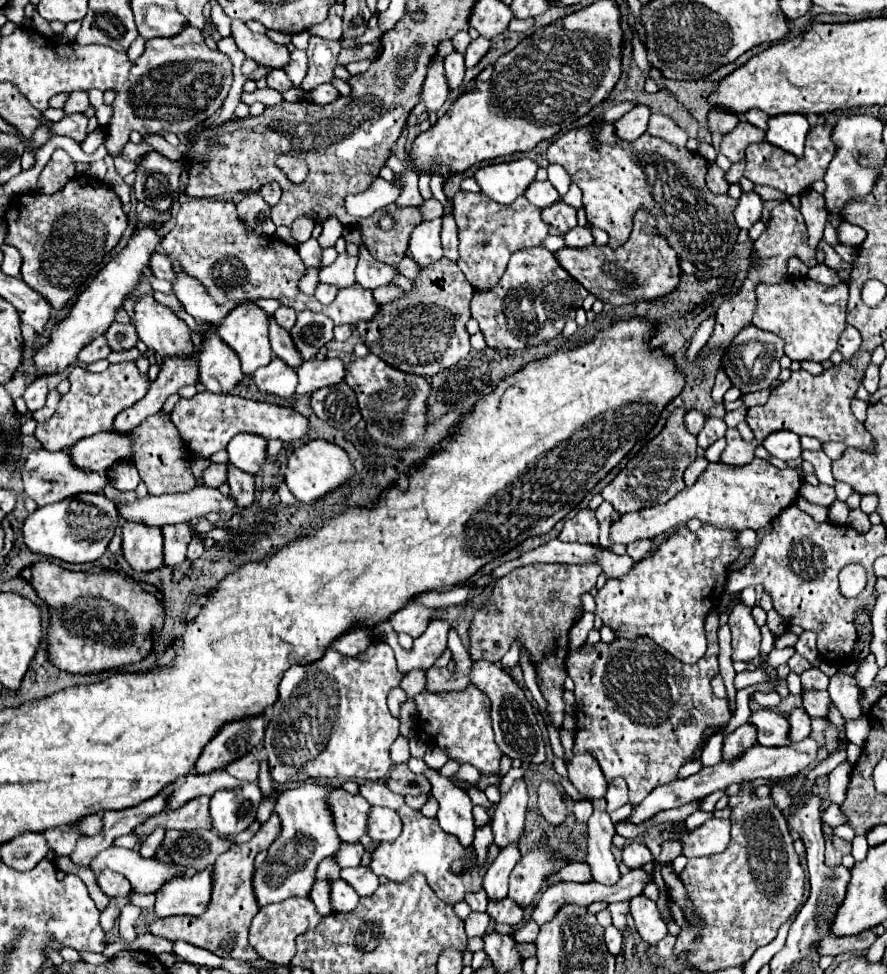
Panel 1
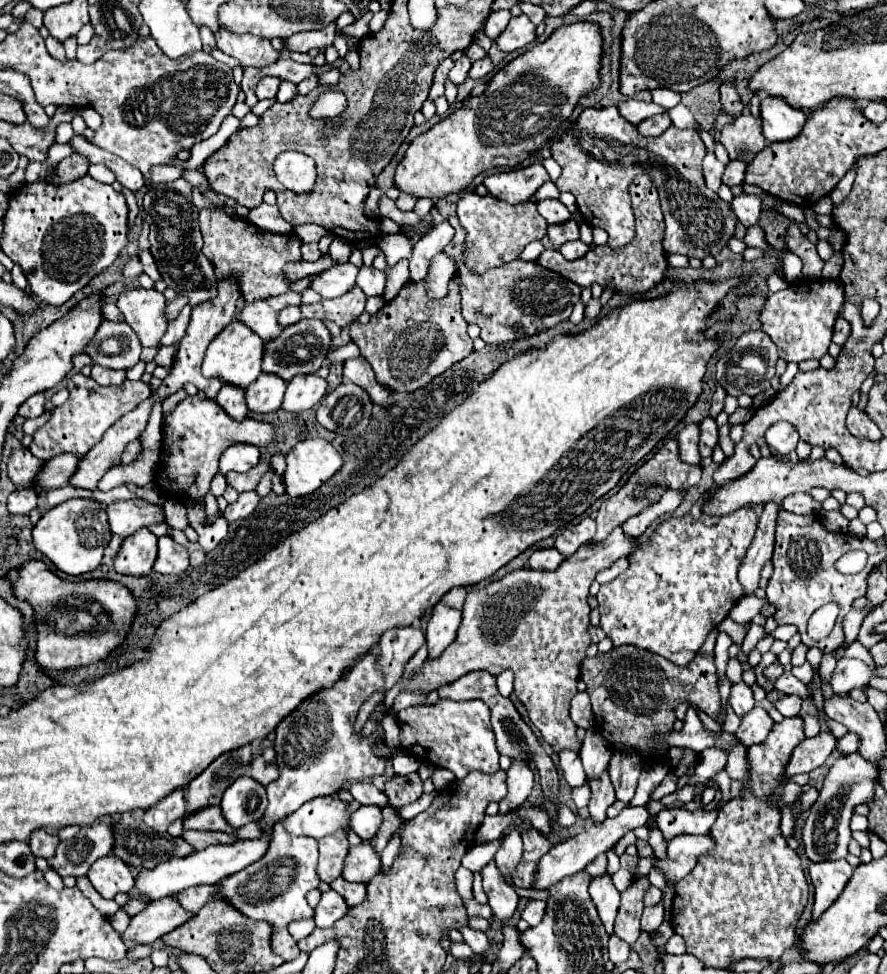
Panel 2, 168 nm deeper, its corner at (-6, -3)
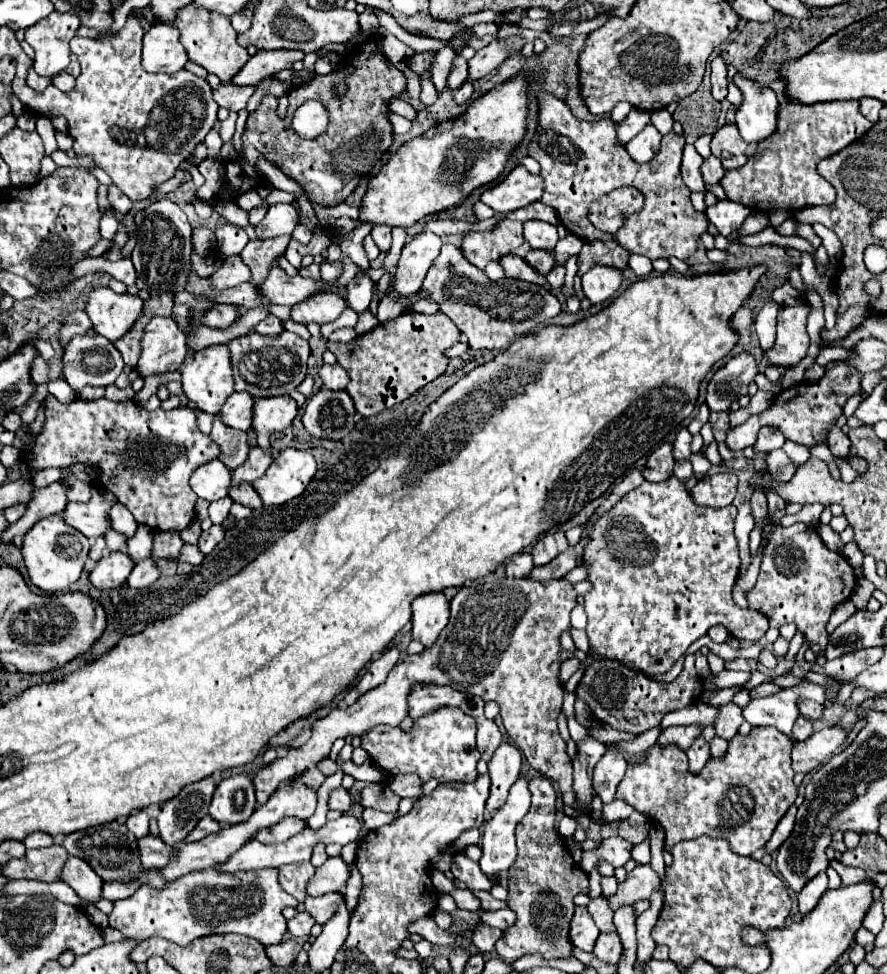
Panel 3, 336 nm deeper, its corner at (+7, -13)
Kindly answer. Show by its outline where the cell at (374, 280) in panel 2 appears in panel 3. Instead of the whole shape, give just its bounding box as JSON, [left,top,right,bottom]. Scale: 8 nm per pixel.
[347,274,375,312]

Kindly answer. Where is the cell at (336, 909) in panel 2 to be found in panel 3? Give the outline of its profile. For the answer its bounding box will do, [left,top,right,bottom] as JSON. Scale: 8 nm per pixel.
[287,912,315,938]

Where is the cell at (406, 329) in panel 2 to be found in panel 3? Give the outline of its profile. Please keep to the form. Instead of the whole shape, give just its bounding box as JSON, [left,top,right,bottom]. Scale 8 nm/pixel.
[327,312,459,418]

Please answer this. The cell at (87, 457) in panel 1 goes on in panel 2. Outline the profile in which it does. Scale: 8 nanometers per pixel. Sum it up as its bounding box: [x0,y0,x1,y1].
[38,452,80,490]

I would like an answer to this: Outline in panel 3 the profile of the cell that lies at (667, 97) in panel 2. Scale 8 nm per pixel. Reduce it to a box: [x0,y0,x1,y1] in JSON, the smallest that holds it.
[609,102,631,124]

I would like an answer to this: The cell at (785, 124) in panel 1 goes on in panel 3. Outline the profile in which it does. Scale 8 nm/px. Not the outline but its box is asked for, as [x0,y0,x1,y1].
[733,74,779,142]

